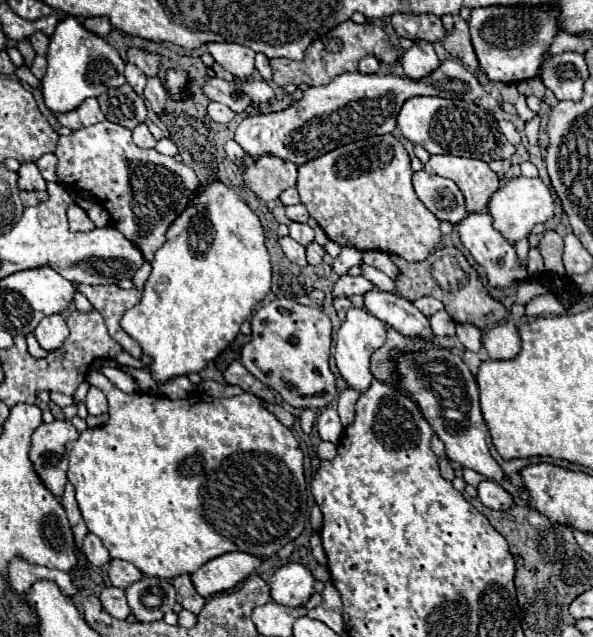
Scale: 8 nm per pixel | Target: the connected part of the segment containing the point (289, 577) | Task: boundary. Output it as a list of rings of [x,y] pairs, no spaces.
[[[289,562],[273,574],[271,598],[273,602],[283,606],[303,606],[315,592],[313,582],[315,580],[305,566],[297,562]]]

